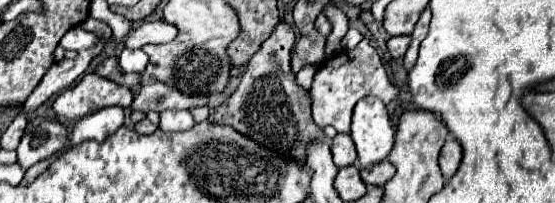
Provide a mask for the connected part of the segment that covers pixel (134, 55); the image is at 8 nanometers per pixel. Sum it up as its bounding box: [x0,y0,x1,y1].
[119,49,149,73]

